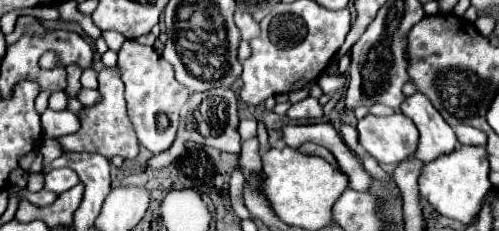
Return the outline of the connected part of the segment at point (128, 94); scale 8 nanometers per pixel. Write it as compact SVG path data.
M125 41L119 49L119 67L121 79L125 83L125 101L129 119L135 127L139 143L147 147L151 153L161 153L171 147L175 141L175 131L179 125L179 109L187 101L189 91L183 87L171 69L171 65L147 45L137 41Z

